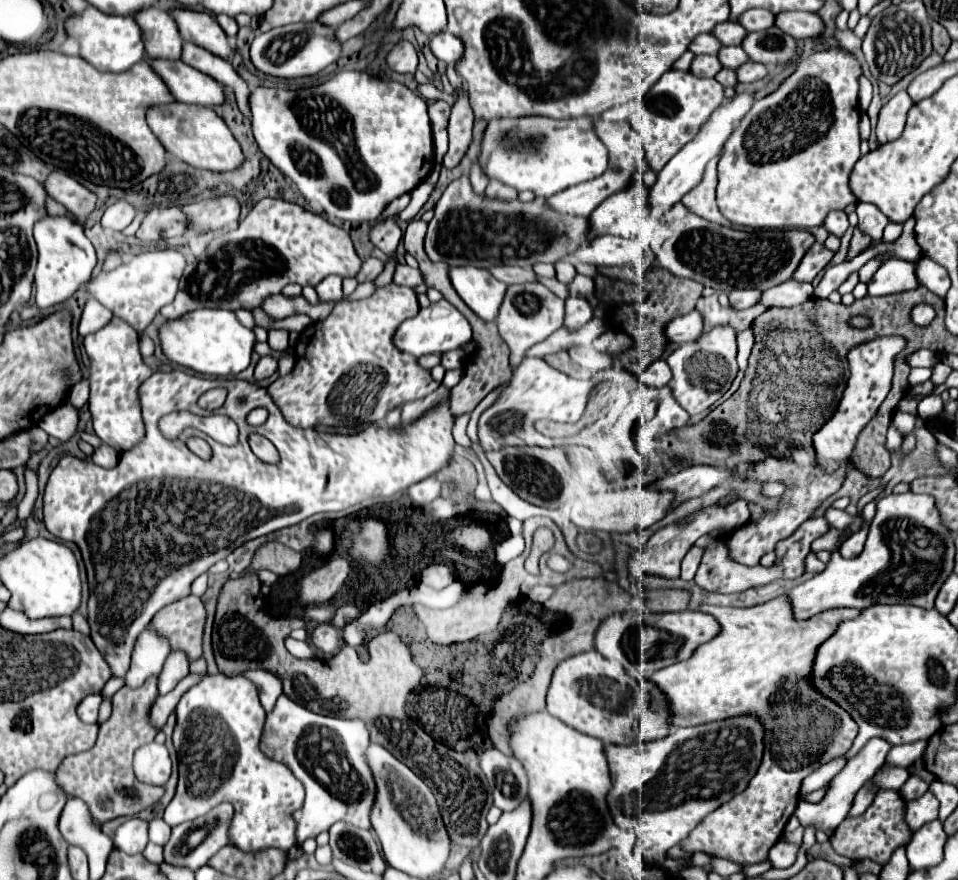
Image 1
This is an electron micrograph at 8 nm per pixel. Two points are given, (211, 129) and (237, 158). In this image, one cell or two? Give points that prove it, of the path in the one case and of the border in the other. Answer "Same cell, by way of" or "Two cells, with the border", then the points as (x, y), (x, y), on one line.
Same cell, by way of (219, 148)

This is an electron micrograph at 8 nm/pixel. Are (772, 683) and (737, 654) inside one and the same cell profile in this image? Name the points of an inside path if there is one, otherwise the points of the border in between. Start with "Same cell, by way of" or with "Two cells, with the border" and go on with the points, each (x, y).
Same cell, by way of (756, 661)

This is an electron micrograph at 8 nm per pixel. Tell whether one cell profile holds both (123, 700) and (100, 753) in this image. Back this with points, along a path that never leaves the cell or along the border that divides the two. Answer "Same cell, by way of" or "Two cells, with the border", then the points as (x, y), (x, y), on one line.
Same cell, by way of (119, 728)

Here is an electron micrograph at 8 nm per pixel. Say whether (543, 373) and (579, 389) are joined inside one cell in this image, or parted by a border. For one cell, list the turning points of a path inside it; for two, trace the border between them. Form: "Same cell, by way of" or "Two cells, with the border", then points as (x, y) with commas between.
Same cell, by way of (561, 382)

